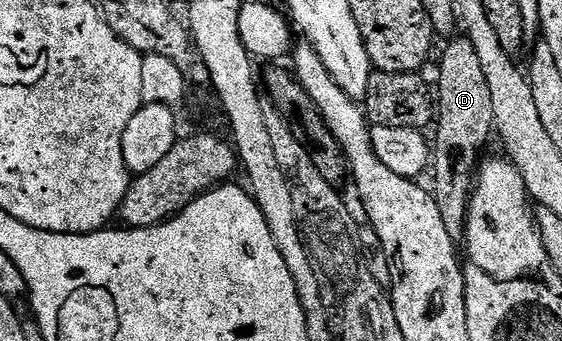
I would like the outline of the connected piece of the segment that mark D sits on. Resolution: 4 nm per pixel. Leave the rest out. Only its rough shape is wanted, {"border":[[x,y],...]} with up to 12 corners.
{"border":[[470,39],[439,64],[433,186],[445,230],[466,239],[493,98]]}

